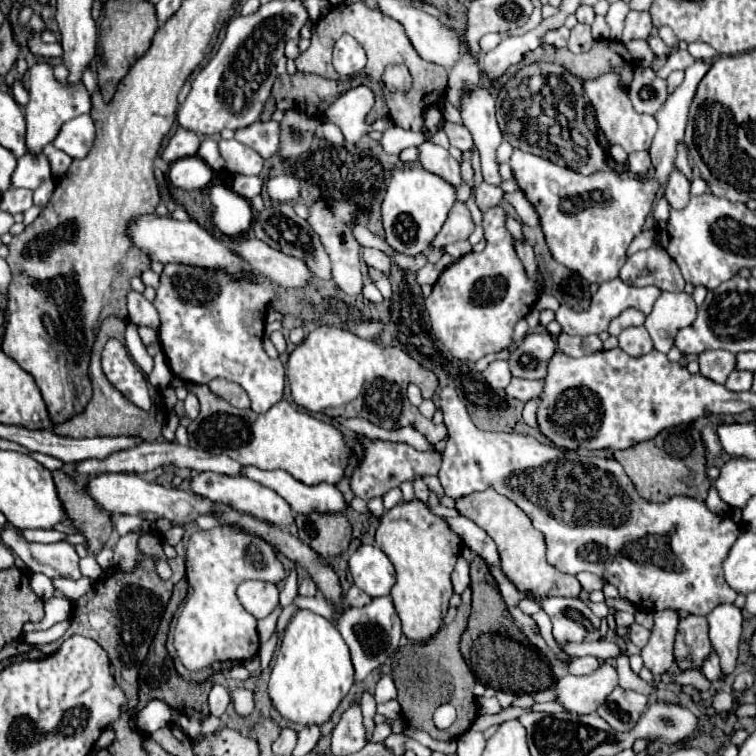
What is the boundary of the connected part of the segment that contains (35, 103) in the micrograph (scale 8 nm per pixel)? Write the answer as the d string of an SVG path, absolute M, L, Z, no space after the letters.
M39 62L29 70L29 104L25 106L25 120L27 120L27 148L29 154L41 154L45 144L51 144L59 134L61 126L75 118L77 114L87 114L91 110L91 100L83 84L69 86L61 84L53 76L53 68L47 62Z

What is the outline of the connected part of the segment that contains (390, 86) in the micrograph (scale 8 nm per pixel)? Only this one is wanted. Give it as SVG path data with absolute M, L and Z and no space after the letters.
M387 66L383 72L383 84L389 92L409 90L409 70L405 70L405 66Z

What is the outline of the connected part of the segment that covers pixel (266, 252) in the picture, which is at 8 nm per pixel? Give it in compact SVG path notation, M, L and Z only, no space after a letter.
M237 238L229 240L233 252L237 252L255 272L267 276L271 282L285 288L303 288L311 284L311 270L305 260L287 256L265 242L257 242L257 238Z

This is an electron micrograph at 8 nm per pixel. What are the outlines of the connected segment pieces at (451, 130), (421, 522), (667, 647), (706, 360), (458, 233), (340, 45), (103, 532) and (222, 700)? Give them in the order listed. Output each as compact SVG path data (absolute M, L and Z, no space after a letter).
M447 122L443 130L445 130L445 134L449 136L451 146L459 148L461 152L465 152L465 150L471 150L471 148L473 148L473 138L471 138L469 130L465 130L465 126L457 126L457 124Z
M413 500L413 502L401 502L395 508L387 510L381 516L381 524L377 528L375 534L377 546L389 556L391 564L395 566L395 574L397 574L397 582L391 588L391 600L395 604L395 610L401 618L403 624L403 634L417 644L427 644L441 628L443 618L447 614L449 608L449 600L453 596L453 586L451 586L451 570L461 554L461 538L449 530L449 526L435 514L431 514L427 510L427 506L421 500Z
M677 610L655 612L655 628L651 632L651 640L641 650L645 668L649 668L653 672L653 676L667 672L675 660L673 658L673 642L675 642L679 620L681 618L679 618Z
M707 350L699 354L699 372L701 376L713 380L715 384L723 384L727 376L733 372L733 358L726 350Z
M457 200L457 202L453 204L453 208L451 208L451 212L449 212L445 224L443 224L443 228L441 228L439 234L435 236L433 246L437 248L437 246L453 244L453 242L457 242L457 240L467 240L467 238L471 236L473 228L475 228L475 224L473 224L473 220L471 220L471 214L469 214L465 202L459 202L459 200Z
M349 34L341 36L333 48L333 68L343 76L349 78L359 74L365 68L365 52L357 44L357 40Z
M55 470L53 480L61 506L71 520L71 526L79 534L83 534L85 546L91 550L91 554L97 554L111 536L111 514L97 510L97 506L93 506L93 500L81 490L81 484L65 476L63 472Z
M215 684L209 692L209 708L211 708L211 714L213 714L213 706L229 706L231 704L231 698L229 698L229 692L227 688L223 688L221 684Z

